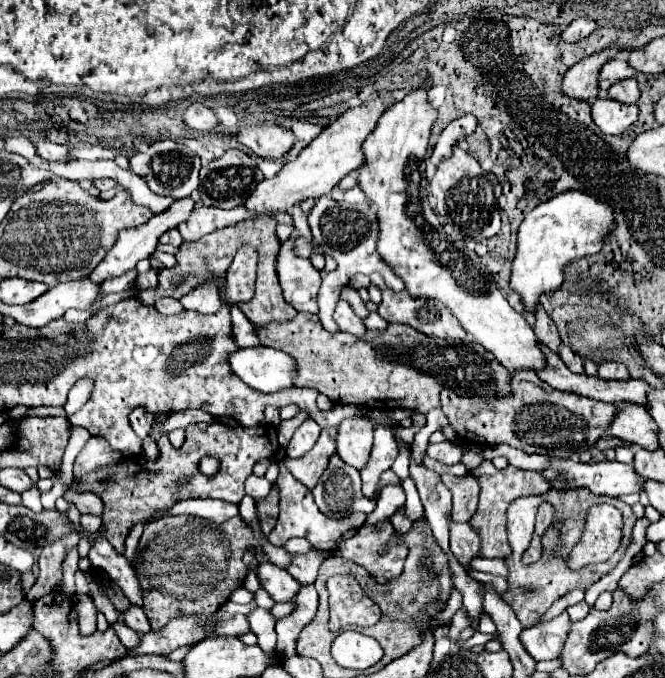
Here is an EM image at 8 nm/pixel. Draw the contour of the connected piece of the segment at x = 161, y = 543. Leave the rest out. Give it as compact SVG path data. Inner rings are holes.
M189 515L145 523L133 569L143 589L143 611L151 629L161 629L169 617L181 613L199 613L203 617L215 613L229 595L243 585L245 575L257 567L257 563L245 565L241 561L247 547L257 549L257 561L267 559L253 531L241 517L233 517L223 525L213 525L211 521Z

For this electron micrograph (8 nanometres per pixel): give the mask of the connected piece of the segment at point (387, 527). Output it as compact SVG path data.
M387 521L375 527L363 525L355 536L341 541L334 554L362 565L373 577L395 579L403 573L409 549L403 543L389 545L393 535L395 529Z

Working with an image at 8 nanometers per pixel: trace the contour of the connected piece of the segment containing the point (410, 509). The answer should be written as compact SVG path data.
M407 477L401 487L407 491L407 503L405 503L405 515L411 519L411 521L417 521L417 519L423 519L425 511L423 511L423 505L421 505L421 499L419 499L419 493L417 493L417 487L415 487L415 481L411 477Z

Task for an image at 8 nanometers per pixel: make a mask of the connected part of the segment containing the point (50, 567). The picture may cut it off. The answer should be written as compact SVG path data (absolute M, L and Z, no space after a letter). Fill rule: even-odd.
M69 533L69 535L53 541L45 549L45 553L41 553L41 557L37 561L39 563L39 577L27 595L31 603L43 595L53 593L53 589L57 589L57 585L61 581L61 563L65 559L65 555L69 553L69 549L79 543L79 539L81 539L79 533Z

